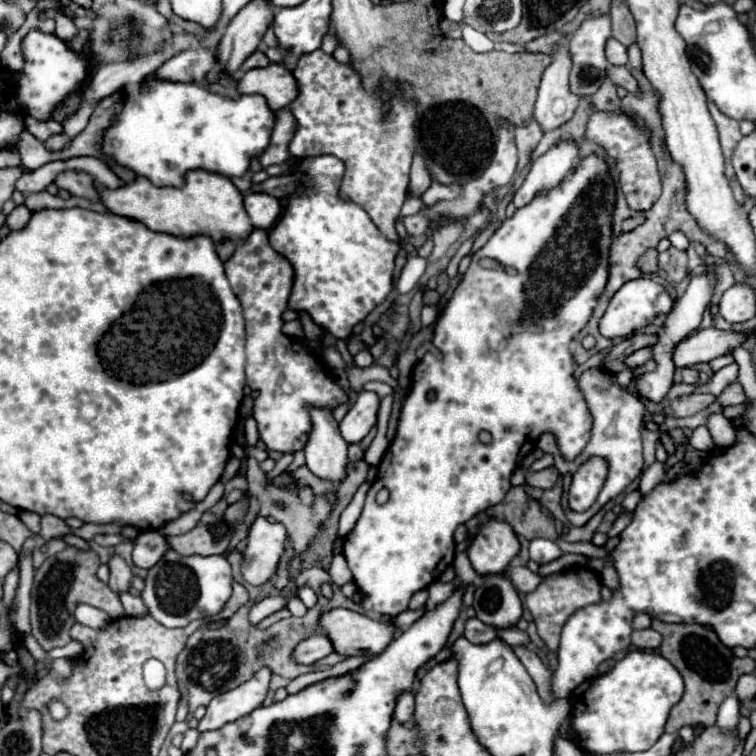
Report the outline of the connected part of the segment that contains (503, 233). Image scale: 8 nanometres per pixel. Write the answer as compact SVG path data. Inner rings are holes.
M587 156L585 160L581 160L575 168L575 172L565 178L561 182L559 188L553 188L549 194L541 194L535 196L531 204L519 208L513 218L507 218L503 222L503 226L493 234L493 238L479 250L473 254L471 264L467 268L467 272L463 274L463 282L457 286L457 290L453 292L453 298L449 300L447 308L443 310L441 318L437 320L435 326L435 334L433 334L433 344L443 352L443 360L437 360L431 352L427 352L423 356L421 362L415 364L413 372L411 372L411 390L405 398L405 404L401 408L401 418L399 418L399 426L397 426L397 436L395 436L395 448L393 444L389 446L389 450L385 452L379 468L377 468L377 480L373 482L371 490L367 492L367 500L365 500L365 508L353 528L353 532L349 536L345 536L343 542L343 554L349 562L349 568L353 572L353 580L359 588L361 594L361 606L365 610L377 612L377 614L389 614L389 616L397 616L399 612L407 610L409 598L427 588L429 584L437 582L439 576L445 572L447 566L451 566L453 556L455 556L455 542L453 542L453 532L459 524L465 524L467 520L471 520L475 514L499 504L503 500L503 496L507 494L507 490L511 488L511 474L513 470L521 464L521 460L537 446L537 438L543 432L553 432L557 436L561 454L567 460L573 460L587 444L589 434L591 434L591 424L593 418L589 416L587 404L583 400L583 394L577 386L577 380L573 378L573 370L575 370L575 360L569 352L569 342L573 340L573 336L577 332L581 332L581 328L587 324L587 320L593 314L593 308L597 304L597 298L601 296L605 284L607 284L607 276L609 276L609 244L611 244L611 210L615 204L615 188L613 188L613 180L609 176L607 164L603 162L603 158L599 156ZM481 258L493 258L497 262L501 262L503 266L511 266L515 272L507 274L505 270L487 270L479 266ZM481 430L491 432L493 440L491 444L481 444L477 434ZM383 488L389 490L389 500L383 506L377 506L375 502L375 494Z

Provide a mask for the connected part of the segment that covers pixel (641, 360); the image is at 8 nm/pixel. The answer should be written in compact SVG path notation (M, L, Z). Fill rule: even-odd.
M647 346L647 348L641 348L641 350L633 352L633 354L631 354L631 356L625 360L625 364L627 364L629 368L635 368L635 366L645 364L649 358L651 358L651 348Z

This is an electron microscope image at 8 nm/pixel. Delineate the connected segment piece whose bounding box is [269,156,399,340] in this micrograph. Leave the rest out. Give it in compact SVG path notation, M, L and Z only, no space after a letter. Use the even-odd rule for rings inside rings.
M335 156L305 158L301 162L303 188L289 198L269 240L295 270L289 308L307 310L315 324L347 340L353 326L389 296L399 246L377 230L365 210L339 198L343 172L345 164Z

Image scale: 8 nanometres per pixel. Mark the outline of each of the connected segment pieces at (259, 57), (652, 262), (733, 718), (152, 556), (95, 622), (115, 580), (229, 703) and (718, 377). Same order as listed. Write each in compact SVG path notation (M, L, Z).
M255 52L255 54L251 54L243 64L241 64L241 70L243 72L247 72L247 70L253 70L253 68L265 68L269 64L269 58L263 54L263 52Z
M655 248L645 250L645 256L641 256L641 260L637 262L637 266L641 268L643 274L653 274L653 272L657 272L657 250L655 250Z
M735 694L727 696L719 708L719 714L717 714L717 726L723 728L723 730L733 730L739 722L739 700Z
M157 530L141 532L135 540L133 564L139 568L153 568L153 564L157 564L167 550L169 550L169 544L163 534L159 534Z
M87 604L77 606L75 618L77 618L79 624L85 624L89 628L105 628L105 624L109 624L109 620L111 620L103 610L87 606Z
M113 556L111 562L109 562L109 568L111 568L111 578L109 578L109 588L115 592L115 594L121 594L121 592L127 592L131 588L131 568L125 564L125 560L121 556Z
M269 668L257 670L245 684L237 686L235 690L229 690L217 698L213 698L207 706L205 718L199 722L199 732L205 730L219 730L227 722L233 722L241 716L247 716L255 708L259 708L267 696L269 680L271 680Z
M729 364L725 368L721 368L719 372L715 372L715 376L711 378L711 382L707 382L705 386L699 386L695 392L711 392L715 396L719 396L729 384L733 384L737 380L737 364Z

